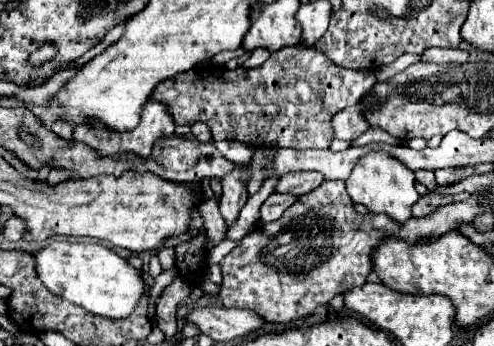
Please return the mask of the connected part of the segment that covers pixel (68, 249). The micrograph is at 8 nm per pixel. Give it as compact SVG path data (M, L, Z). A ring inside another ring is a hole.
M54 241L44 249L32 253L34 269L44 287L96 315L104 317L128 317L138 303L138 297L144 291L140 271L128 265L120 255L100 243L66 243Z

